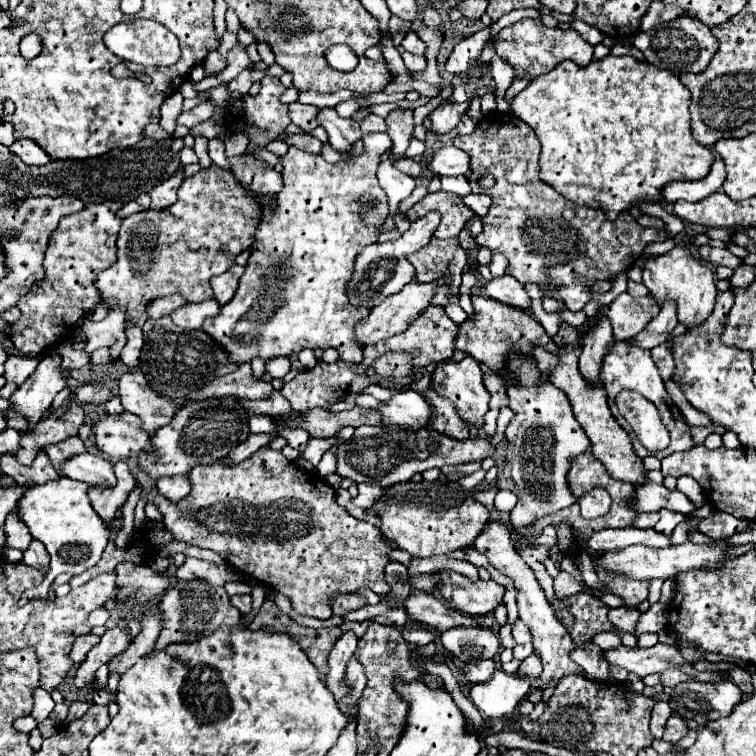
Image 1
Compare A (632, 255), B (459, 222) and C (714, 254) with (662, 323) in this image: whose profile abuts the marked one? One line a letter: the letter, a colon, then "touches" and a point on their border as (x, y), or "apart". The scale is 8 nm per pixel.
A: apart
B: apart
C: apart

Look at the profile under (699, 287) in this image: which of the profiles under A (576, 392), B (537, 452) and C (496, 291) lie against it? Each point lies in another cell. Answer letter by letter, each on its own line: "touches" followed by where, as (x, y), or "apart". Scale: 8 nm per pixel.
A: apart
B: apart
C: apart

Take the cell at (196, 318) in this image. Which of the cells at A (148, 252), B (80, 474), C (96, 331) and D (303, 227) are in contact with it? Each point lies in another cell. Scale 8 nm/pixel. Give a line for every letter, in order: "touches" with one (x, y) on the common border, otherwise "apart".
A: touches (200, 301)
B: apart
C: apart
D: touches (211, 317)

